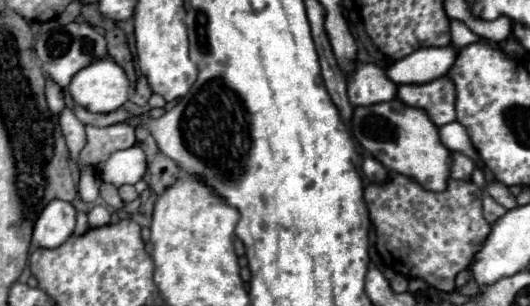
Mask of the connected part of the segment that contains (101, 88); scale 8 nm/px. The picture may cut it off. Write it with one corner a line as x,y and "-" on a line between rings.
112,57
92,61
86,69
80,69
68,85
72,99
92,113
116,111
128,101
128,91
130,81

